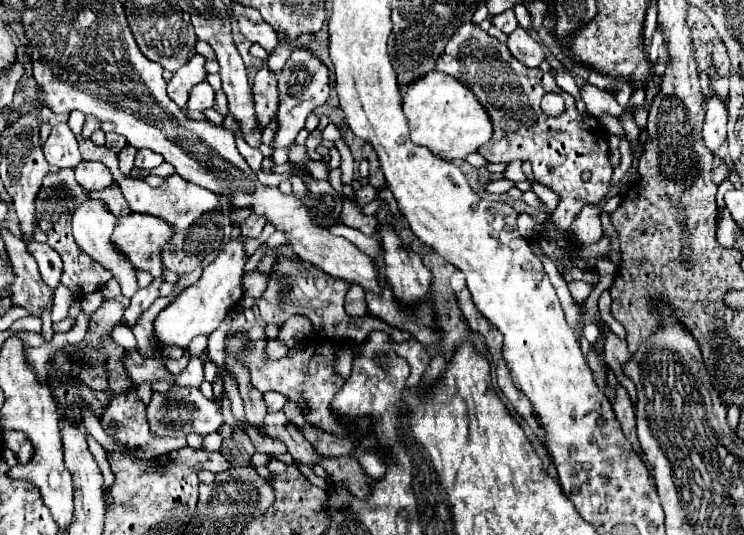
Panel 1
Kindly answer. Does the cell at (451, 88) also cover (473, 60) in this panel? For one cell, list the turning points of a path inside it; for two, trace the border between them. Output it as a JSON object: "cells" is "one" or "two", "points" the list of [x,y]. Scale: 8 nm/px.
{"cells":"two","points":[[435,70],[447,73],[463,84],[468,85],[474,92],[475,98],[478,98],[483,108],[486,108],[493,124]]}

